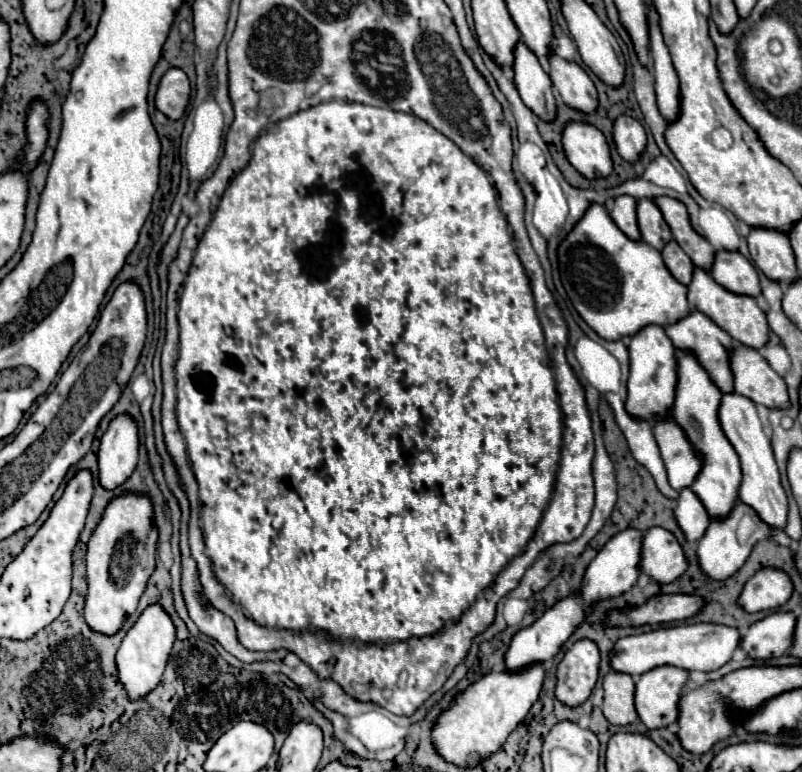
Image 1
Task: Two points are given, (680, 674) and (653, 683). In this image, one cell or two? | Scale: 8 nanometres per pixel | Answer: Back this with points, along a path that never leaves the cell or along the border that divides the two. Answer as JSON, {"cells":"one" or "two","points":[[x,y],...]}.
{"cells":"one","points":[[666,671]]}

